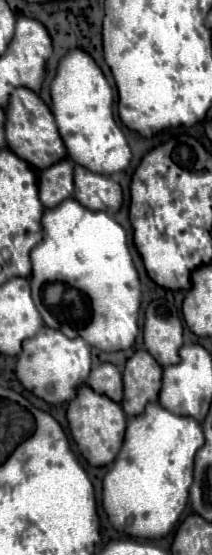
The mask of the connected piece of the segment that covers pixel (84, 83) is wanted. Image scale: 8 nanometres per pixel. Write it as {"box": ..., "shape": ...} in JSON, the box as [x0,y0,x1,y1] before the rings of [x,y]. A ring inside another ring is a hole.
{"box":[50,48,130,174],"shape":[[[72,48],[66,52],[66,56],[58,62],[56,76],[50,84],[50,98],[52,114],[66,148],[66,156],[72,162],[98,174],[114,174],[130,164],[130,146],[114,122],[112,88],[88,52],[82,48]]]}

